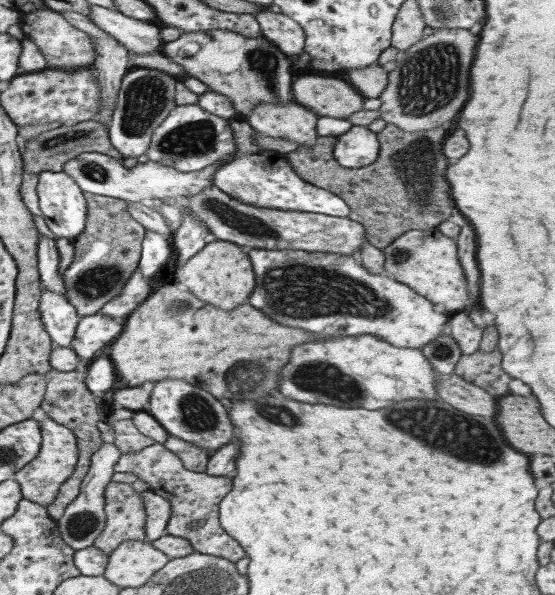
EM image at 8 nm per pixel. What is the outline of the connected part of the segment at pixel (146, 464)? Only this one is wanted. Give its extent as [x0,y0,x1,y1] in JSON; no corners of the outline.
[114,443,245,562]

